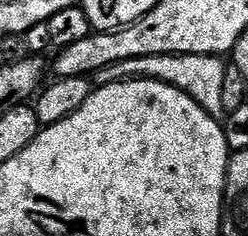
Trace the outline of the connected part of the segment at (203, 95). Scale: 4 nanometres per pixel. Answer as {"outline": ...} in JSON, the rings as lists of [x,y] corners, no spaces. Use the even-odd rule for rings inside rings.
{"outline":[[[162,54],[161,56],[141,56],[137,60],[121,60],[109,68],[96,70],[93,82],[96,87],[108,86],[114,82],[125,82],[132,78],[148,78],[154,82],[164,82],[181,92],[185,92],[198,106],[205,108],[211,118],[222,119],[225,111],[221,96],[225,93],[225,72],[228,63],[217,54]]]}

